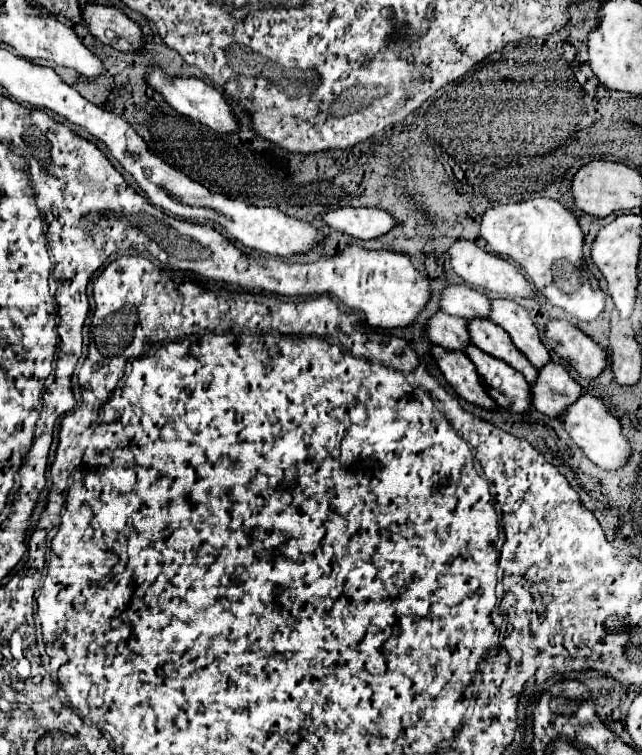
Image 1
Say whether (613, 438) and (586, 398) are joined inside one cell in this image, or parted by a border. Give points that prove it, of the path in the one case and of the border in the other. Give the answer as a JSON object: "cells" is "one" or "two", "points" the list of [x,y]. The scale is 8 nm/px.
{"cells":"one","points":[[602,418]]}

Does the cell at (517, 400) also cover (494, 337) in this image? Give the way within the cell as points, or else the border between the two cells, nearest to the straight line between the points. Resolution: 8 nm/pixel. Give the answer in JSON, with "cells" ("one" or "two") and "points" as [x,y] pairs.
{"cells":"two","points":[[472,344],[479,347],[481,351],[485,351],[485,353],[508,363],[513,369],[521,372],[530,384]]}

